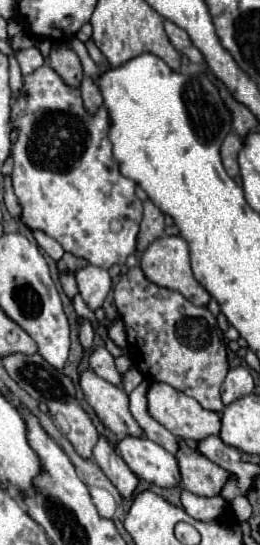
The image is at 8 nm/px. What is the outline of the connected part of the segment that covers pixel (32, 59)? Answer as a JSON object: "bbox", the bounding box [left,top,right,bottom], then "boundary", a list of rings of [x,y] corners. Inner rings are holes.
{"bbox":[17,46,45,76],"boundary":[[[31,46],[31,48],[27,48],[27,50],[19,50],[19,52],[17,52],[17,62],[19,62],[19,66],[21,66],[23,76],[35,72],[39,66],[45,64],[43,54],[39,52],[37,46]]]}

